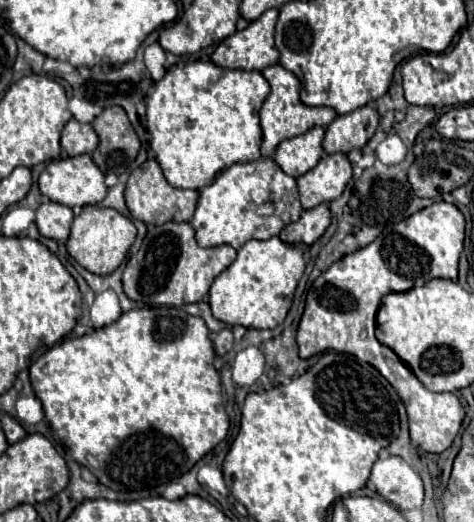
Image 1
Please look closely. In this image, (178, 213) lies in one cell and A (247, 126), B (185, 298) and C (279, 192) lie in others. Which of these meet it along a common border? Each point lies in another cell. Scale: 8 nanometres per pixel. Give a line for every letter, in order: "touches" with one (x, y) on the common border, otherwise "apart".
A: touches (167, 180)
B: touches (168, 222)
C: touches (195, 207)

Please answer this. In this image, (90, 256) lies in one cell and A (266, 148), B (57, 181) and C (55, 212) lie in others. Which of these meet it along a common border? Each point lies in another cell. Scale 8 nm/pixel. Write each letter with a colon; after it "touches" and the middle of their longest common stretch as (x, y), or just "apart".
A: apart
B: touches (88, 204)
C: touches (70, 228)

